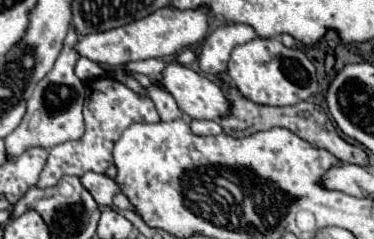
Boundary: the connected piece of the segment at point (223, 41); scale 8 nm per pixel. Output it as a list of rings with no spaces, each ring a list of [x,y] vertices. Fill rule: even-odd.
[[[235,23],[235,25],[219,27],[203,43],[203,49],[201,49],[201,55],[199,55],[201,71],[213,73],[213,75],[225,73],[233,47],[241,45],[241,43],[249,43],[255,37],[257,37],[257,33],[249,25]]]

